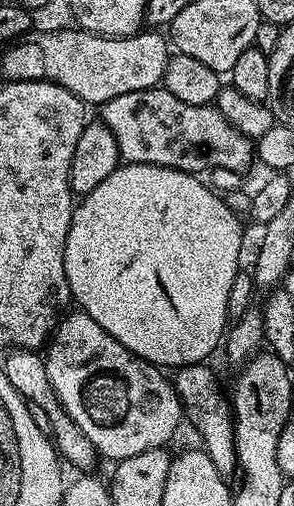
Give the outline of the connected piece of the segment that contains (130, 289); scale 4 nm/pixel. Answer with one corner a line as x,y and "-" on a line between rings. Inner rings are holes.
122,164
117,167
99,188
84,195
79,204
73,207
73,219
71,228
67,232
67,244
65,245
65,275
69,281
68,293
78,302
80,309
103,332
115,336
123,348
127,348
135,356
139,356
143,362
149,362
158,368
180,368
190,366
196,362
205,362
208,354
213,349
222,345
227,334
227,323
231,315
227,308
227,296
231,296
231,280
235,280
241,258
237,255
237,222
239,215
227,208
224,197
208,185
196,173
188,170
172,170
166,166
152,166
151,164

